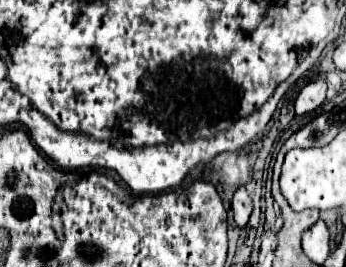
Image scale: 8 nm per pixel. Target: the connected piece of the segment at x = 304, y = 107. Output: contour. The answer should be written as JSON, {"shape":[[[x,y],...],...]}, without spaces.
{"shape":[[[316,79],[310,81],[296,97],[294,107],[296,107],[296,115],[306,115],[312,113],[314,109],[318,109],[326,99],[326,81]]]}

